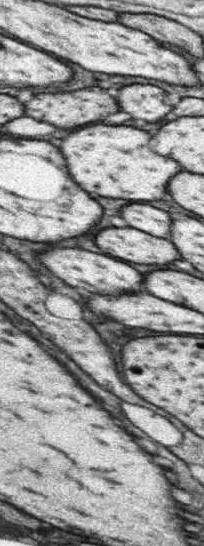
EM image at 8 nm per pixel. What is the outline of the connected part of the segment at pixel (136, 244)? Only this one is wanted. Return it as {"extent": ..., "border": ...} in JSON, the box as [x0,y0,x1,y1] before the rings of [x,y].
{"extent":[95,227,181,265],"border":[[[109,227],[95,235],[95,245],[113,257],[121,257],[123,261],[141,263],[141,265],[165,265],[181,259],[175,245],[167,239],[159,239],[147,235],[139,229],[131,227]]]}

